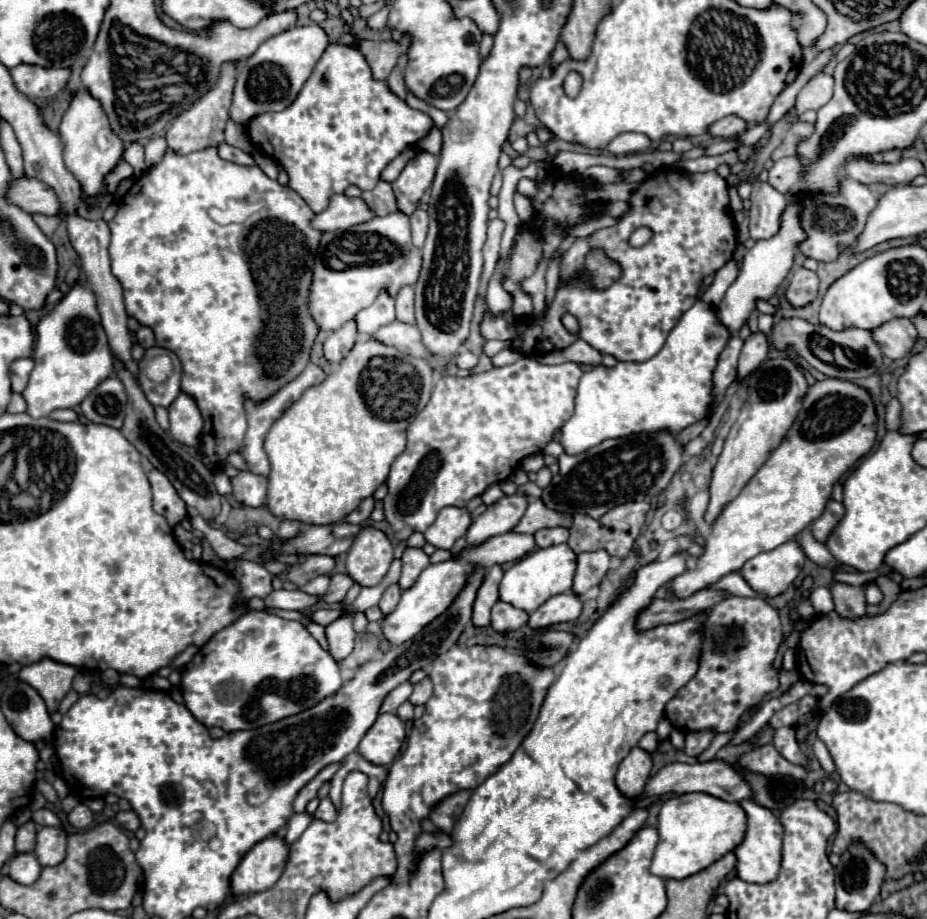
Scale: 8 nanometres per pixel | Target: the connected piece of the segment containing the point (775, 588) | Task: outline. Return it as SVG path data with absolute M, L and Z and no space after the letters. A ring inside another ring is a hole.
M788 541L772 551L760 553L738 571L742 579L764 597L782 595L798 577L806 557L796 541Z

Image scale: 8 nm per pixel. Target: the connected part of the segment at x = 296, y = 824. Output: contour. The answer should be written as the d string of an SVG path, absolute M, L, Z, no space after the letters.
M296 813L296 815L290 819L288 827L286 827L284 841L286 841L288 845L292 845L292 843L304 833L304 829L310 825L310 821L312 821L312 815L308 815L308 813Z

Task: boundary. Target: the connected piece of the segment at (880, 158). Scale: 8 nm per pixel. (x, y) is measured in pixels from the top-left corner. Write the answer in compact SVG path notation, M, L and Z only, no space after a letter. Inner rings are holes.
M894 149L894 151L890 151L890 153L876 153L874 157L870 157L874 163L898 163L900 159L902 159L902 155L900 155L900 151L898 149Z

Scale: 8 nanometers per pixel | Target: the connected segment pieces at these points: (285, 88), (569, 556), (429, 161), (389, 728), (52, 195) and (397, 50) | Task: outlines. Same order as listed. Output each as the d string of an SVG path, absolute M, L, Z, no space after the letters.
M320 25L294 27L266 39L256 49L256 53L248 61L244 61L244 65L236 75L230 117L238 123L238 127L246 125L246 121L250 121L250 117L258 113L286 109L294 101L306 79L310 77L310 73L314 71L314 65L318 63L328 45L330 37Z
M566 543L554 545L550 549L536 549L524 559L514 561L512 567L504 571L500 583L500 599L504 603L514 605L516 609L532 613L550 597L570 591L574 573L576 573L576 553Z
M420 151L414 159L406 163L400 177L392 183L398 209L404 213L414 213L418 207L418 199L430 189L434 181L438 159L428 151Z
M382 713L360 741L358 753L374 765L390 765L400 753L404 737L406 729L400 717L394 713Z
M12 179L8 199L28 213L58 215L62 211L56 191L38 179Z
M404 33L400 41L392 41L390 39L390 41L376 41L374 43L374 41L362 39L358 43L358 49L366 57L366 61L368 61L370 69L372 69L374 77L388 79L388 75L396 67L398 59L408 53L410 43L412 43L412 37Z

